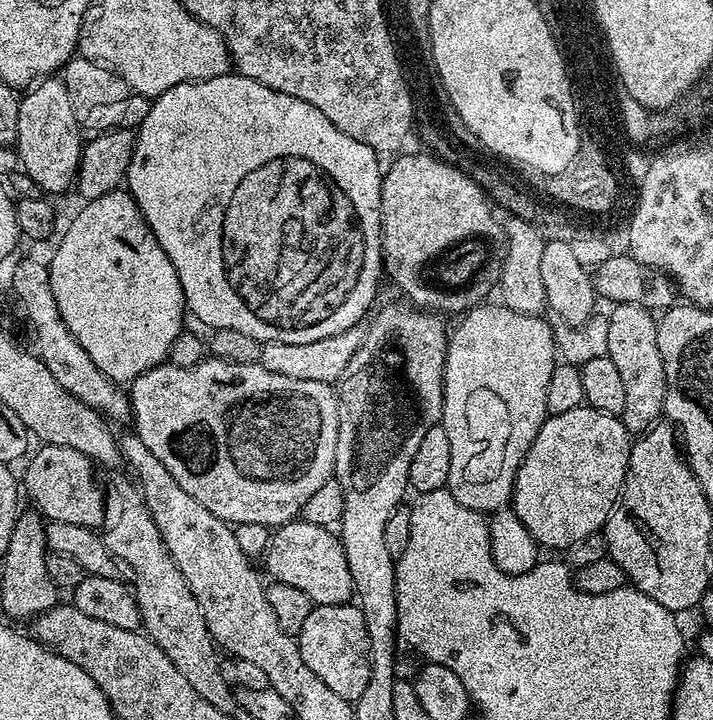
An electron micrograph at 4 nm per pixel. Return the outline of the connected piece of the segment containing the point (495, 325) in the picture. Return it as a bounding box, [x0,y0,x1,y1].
[442,304,558,576]

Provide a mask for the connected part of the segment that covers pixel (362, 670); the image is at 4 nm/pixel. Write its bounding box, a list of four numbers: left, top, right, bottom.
[298,603,370,701]

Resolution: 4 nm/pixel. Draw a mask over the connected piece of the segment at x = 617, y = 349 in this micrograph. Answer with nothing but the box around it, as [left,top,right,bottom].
[606,304,666,434]

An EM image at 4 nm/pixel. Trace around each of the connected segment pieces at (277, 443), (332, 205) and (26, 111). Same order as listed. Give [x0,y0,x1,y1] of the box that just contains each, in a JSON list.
[[130,358,340,526],[126,74,385,344],[14,78,82,193]]

